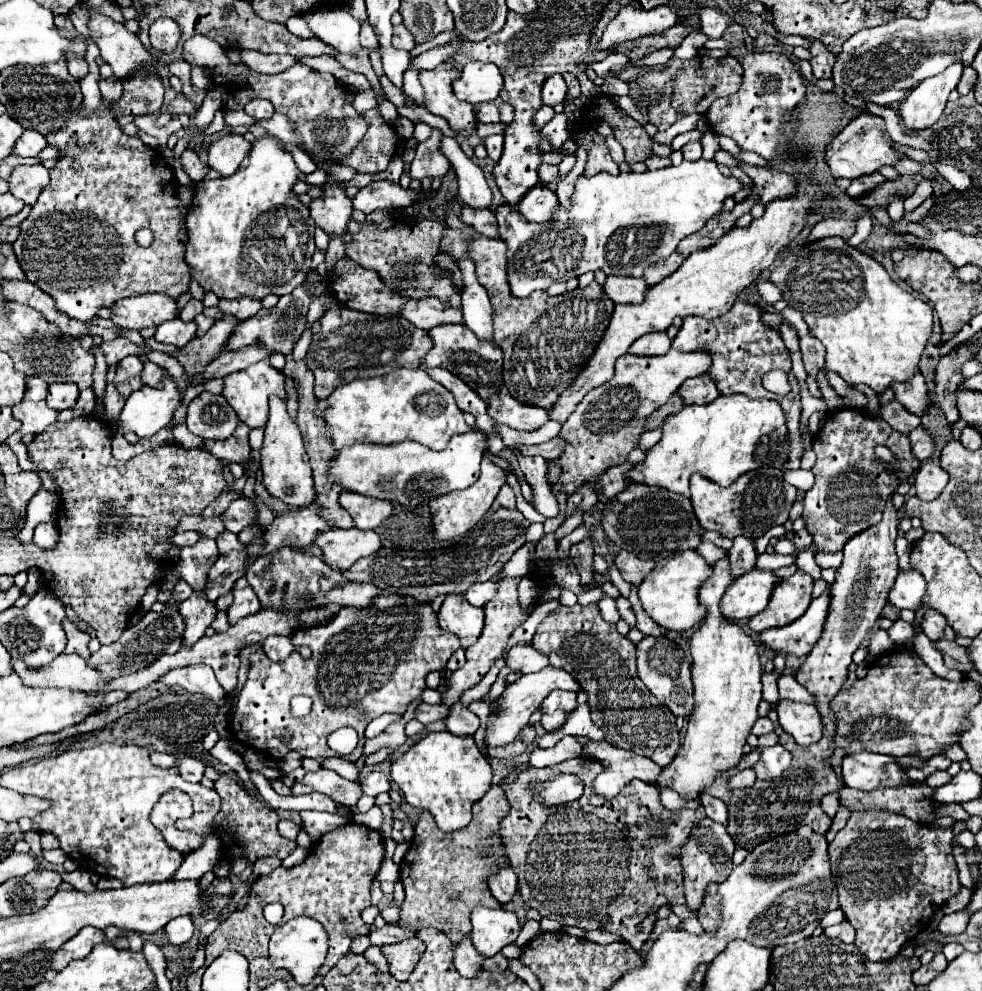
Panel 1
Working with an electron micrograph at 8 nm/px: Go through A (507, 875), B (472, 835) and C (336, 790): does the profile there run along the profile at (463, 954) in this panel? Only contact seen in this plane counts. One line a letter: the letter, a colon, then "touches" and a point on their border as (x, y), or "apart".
A: apart
B: touches (461, 939)
C: apart

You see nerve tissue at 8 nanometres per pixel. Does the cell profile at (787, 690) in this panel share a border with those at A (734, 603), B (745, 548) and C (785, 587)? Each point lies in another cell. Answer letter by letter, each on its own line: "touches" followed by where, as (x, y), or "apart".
A: apart
B: apart
C: apart

